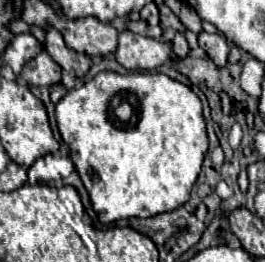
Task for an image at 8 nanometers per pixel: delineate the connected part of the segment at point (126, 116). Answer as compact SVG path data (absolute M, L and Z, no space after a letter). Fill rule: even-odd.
M102 71L82 87L68 91L56 103L56 123L62 141L70 147L70 159L74 161L102 223L128 217L154 217L186 203L208 149L206 123L198 95L188 85L174 81L164 73L120 75ZM120 103L126 103L126 109L116 109Z

